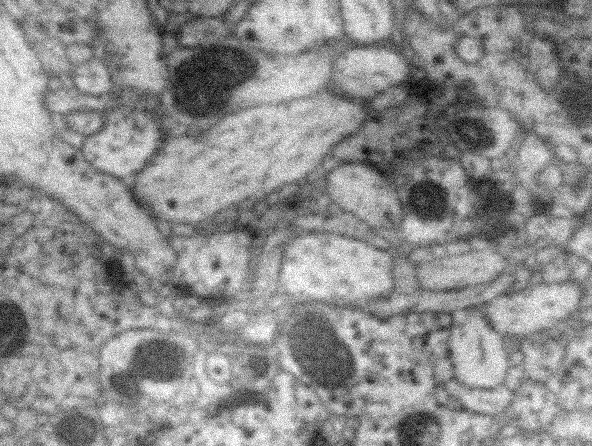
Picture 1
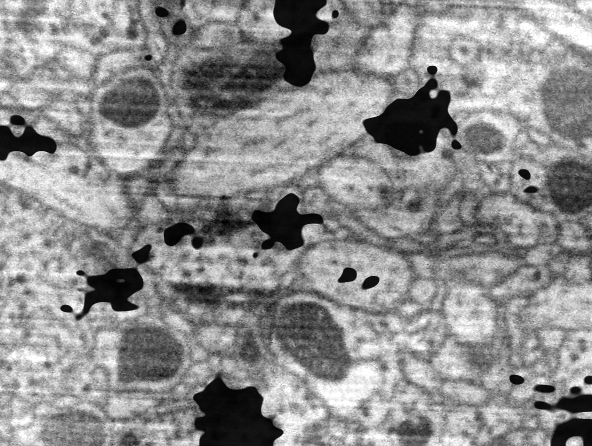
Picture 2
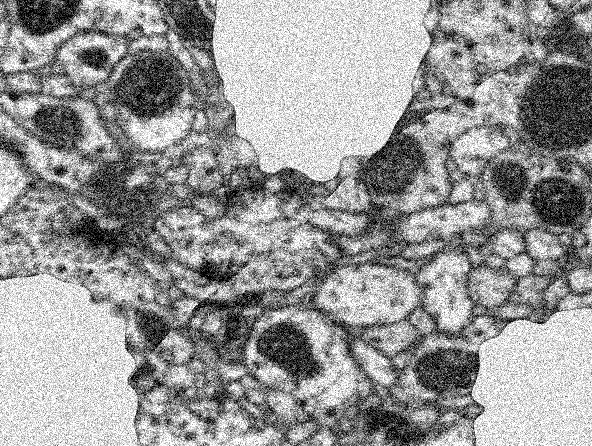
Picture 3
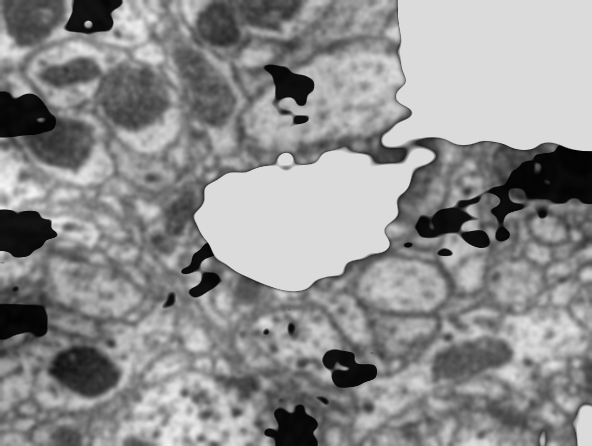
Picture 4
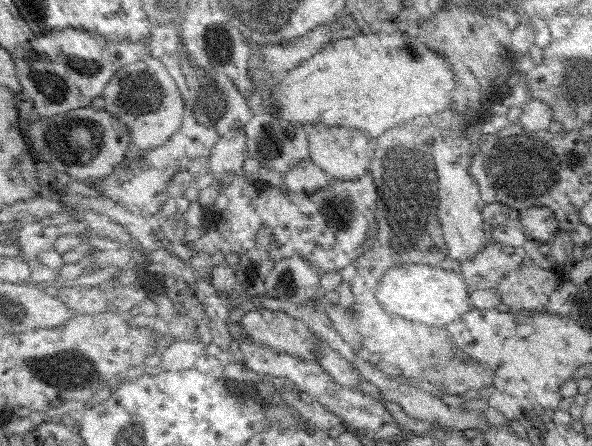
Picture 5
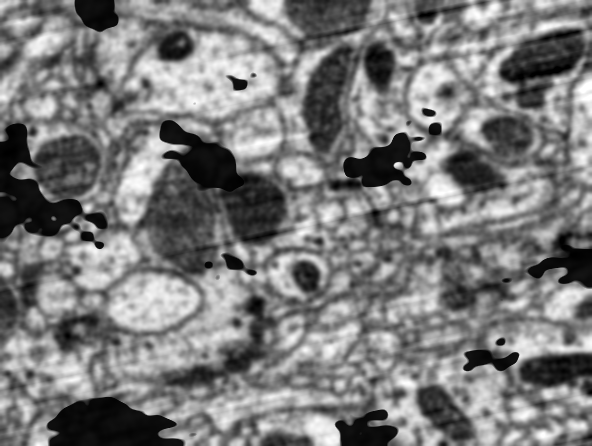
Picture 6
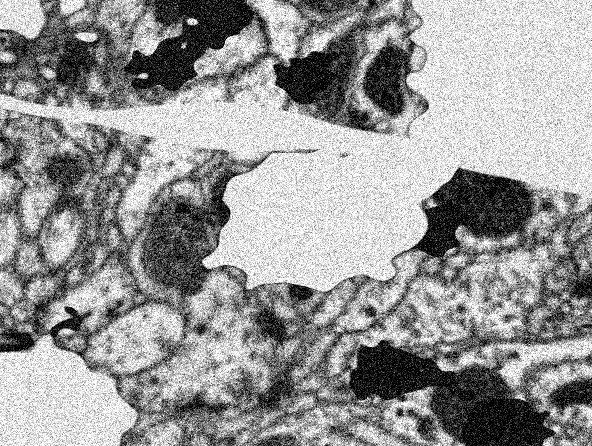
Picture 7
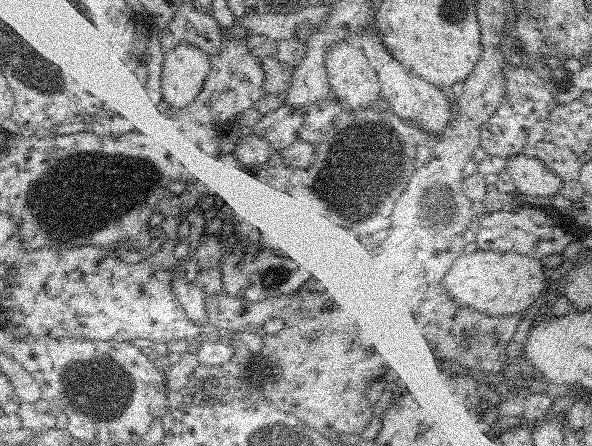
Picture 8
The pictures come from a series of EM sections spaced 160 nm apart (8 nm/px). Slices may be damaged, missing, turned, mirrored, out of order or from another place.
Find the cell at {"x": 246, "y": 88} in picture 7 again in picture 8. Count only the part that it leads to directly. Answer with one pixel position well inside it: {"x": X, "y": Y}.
{"x": 354, "y": 85}

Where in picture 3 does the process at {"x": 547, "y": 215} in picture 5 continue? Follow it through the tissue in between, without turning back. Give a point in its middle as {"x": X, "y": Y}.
{"x": 541, "y": 245}

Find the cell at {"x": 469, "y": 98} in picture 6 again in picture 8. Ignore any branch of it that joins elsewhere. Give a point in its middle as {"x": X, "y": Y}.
{"x": 184, "y": 69}

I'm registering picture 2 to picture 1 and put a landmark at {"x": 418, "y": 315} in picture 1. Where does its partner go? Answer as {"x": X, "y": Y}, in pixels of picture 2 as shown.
{"x": 418, "y": 315}

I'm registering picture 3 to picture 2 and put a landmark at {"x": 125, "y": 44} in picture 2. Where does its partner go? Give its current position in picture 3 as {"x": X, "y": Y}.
{"x": 141, "y": 31}

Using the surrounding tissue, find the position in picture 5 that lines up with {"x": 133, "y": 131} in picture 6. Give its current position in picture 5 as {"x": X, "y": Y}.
{"x": 458, "y": 131}

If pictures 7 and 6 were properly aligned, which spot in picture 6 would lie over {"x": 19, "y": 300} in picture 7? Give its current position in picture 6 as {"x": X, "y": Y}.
{"x": 29, "y": 249}

